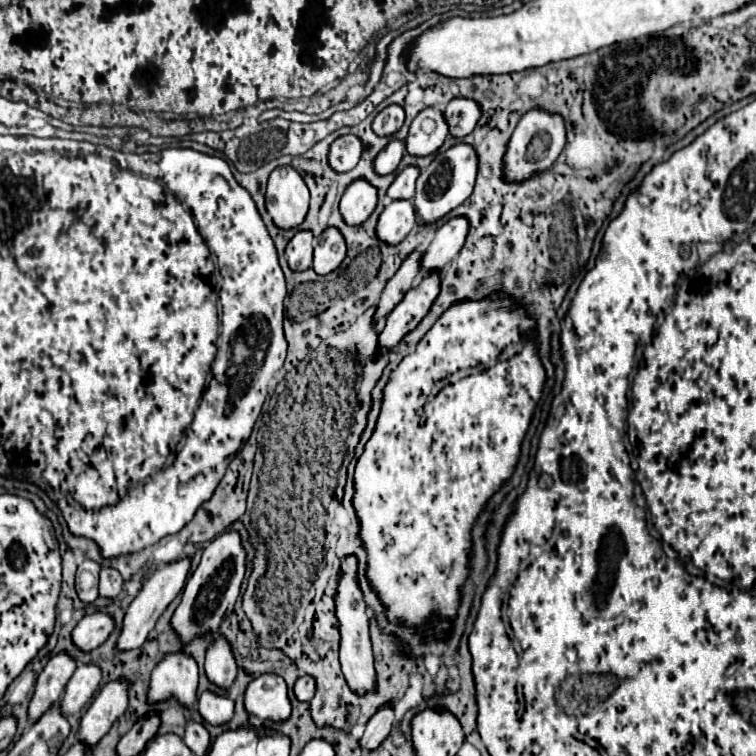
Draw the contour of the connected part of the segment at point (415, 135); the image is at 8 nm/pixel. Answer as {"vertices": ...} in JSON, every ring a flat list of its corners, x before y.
{"vertices":[[433,107,423,109,411,123,407,135,407,153,417,157,437,153,447,135,449,135,449,125,443,113]]}

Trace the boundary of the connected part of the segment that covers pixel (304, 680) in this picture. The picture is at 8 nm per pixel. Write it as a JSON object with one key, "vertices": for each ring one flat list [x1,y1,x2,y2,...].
{"vertices":[[301,675,295,683,295,695,299,701,311,701,315,695,315,679,311,675]]}

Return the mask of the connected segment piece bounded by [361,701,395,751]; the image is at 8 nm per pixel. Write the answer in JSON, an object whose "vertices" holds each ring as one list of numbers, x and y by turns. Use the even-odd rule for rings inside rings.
{"vertices":[[387,701,387,703,383,703,383,707,371,717,371,721,367,723,367,729,365,729,363,737,361,737,361,747,363,747,363,751,371,751,371,749,379,747,381,741,389,735,393,721,395,721,393,703]]}

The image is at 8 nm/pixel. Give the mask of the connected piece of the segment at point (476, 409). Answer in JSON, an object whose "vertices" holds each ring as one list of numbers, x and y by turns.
{"vertices":[[505,297,495,299,483,299,483,301,465,301,453,305,447,313,443,313,437,323,429,329,429,333,421,339,417,349,407,355,399,367,393,371,391,381,385,387,383,393,383,407,377,421,377,429,373,437,365,445,365,453,357,461,355,467,355,511,357,517,361,517,361,539,365,541,369,565,367,565,367,577,373,585,373,589,379,593,381,601,387,607,387,615,393,623,403,621,405,625,419,625,423,619,427,619,433,613,441,613,445,617,455,617,457,605,459,605,459,589,469,573,469,551,471,551,471,525,487,499,501,487,501,483,513,473,513,467,518,462,521,444,533,417,533,409,541,397,541,389,545,383,545,369,541,367,541,361,537,357,535,341,533,341,533,321,525,315,523,309,513,307]]}

